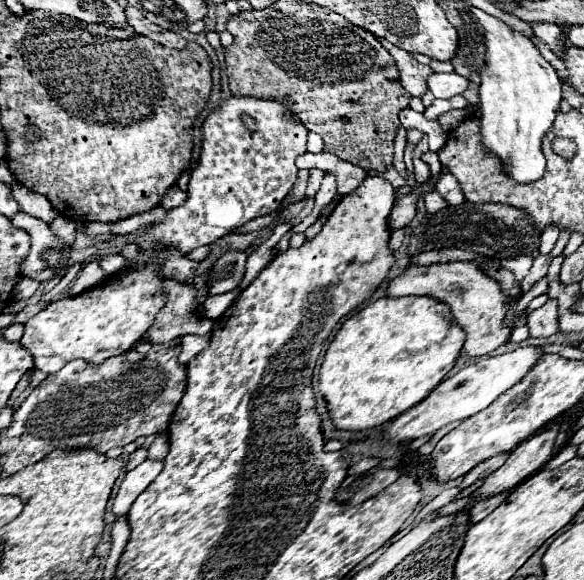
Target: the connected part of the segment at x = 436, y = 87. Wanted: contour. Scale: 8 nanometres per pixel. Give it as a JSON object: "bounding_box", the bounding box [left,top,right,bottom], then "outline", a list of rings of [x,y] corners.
{"bounding_box":[427,73,469,99],"outline":[[[433,73],[427,77],[427,87],[435,97],[449,99],[467,89],[469,81],[457,73]]]}

